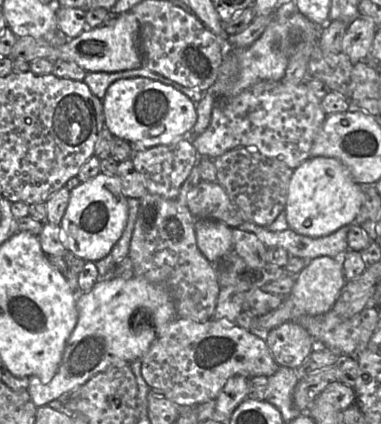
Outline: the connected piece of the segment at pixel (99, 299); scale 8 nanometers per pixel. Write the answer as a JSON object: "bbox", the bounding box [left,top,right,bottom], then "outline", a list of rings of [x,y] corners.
{"bbox":[27,276,177,408],"outline":[[[137,276],[97,281],[89,291],[77,295],[76,307],[77,323],[66,341],[61,362],[53,377],[46,383],[37,376],[29,377],[27,391],[37,408],[68,396],[91,377],[117,362],[141,360],[155,341],[158,331],[164,330],[177,318],[167,291]]]}

